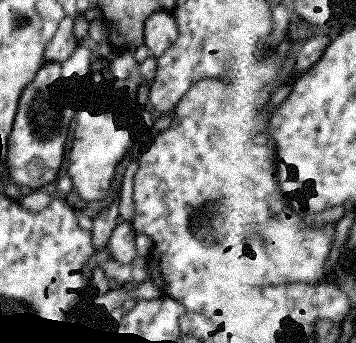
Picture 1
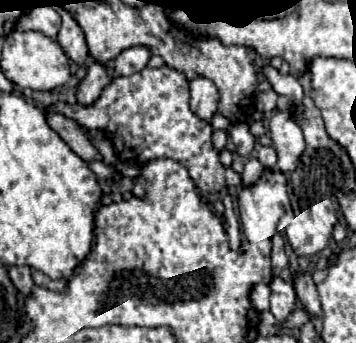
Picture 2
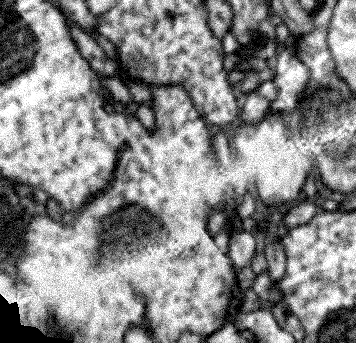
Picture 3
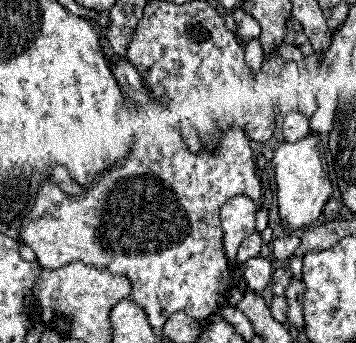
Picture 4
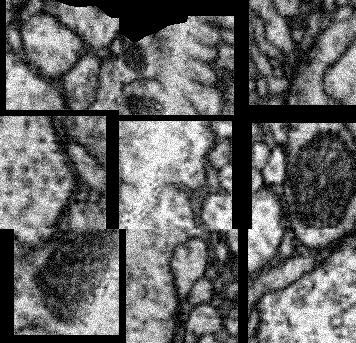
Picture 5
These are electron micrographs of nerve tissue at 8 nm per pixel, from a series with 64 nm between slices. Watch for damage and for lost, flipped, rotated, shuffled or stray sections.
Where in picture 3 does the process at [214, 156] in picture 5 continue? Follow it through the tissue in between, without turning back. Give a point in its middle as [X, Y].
[250, 85]

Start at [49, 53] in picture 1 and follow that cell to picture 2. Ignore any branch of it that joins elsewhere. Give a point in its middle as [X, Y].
[285, 85]

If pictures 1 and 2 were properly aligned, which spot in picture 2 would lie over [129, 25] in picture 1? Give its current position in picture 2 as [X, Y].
[236, 98]

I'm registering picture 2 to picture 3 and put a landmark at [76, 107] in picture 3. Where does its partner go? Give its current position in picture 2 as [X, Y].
[46, 174]

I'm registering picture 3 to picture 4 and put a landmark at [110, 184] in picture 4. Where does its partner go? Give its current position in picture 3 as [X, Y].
[94, 208]

